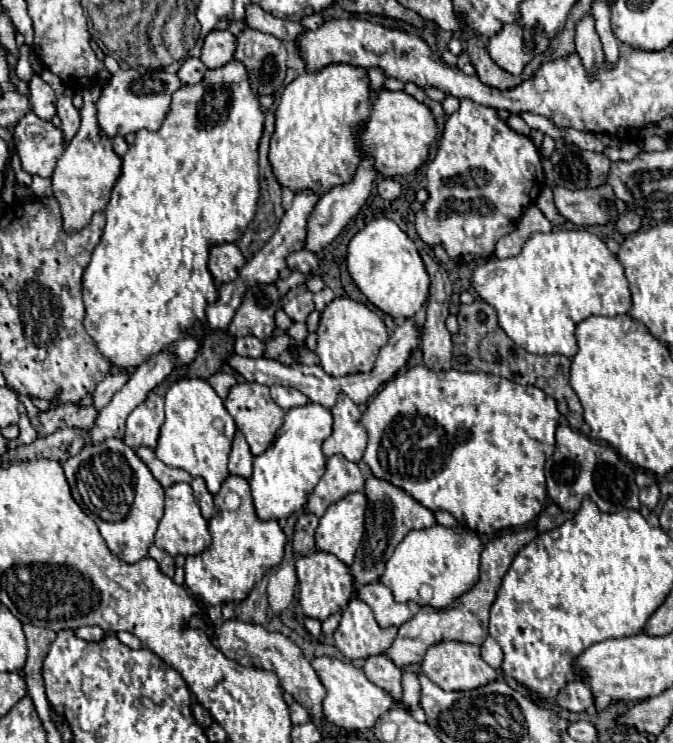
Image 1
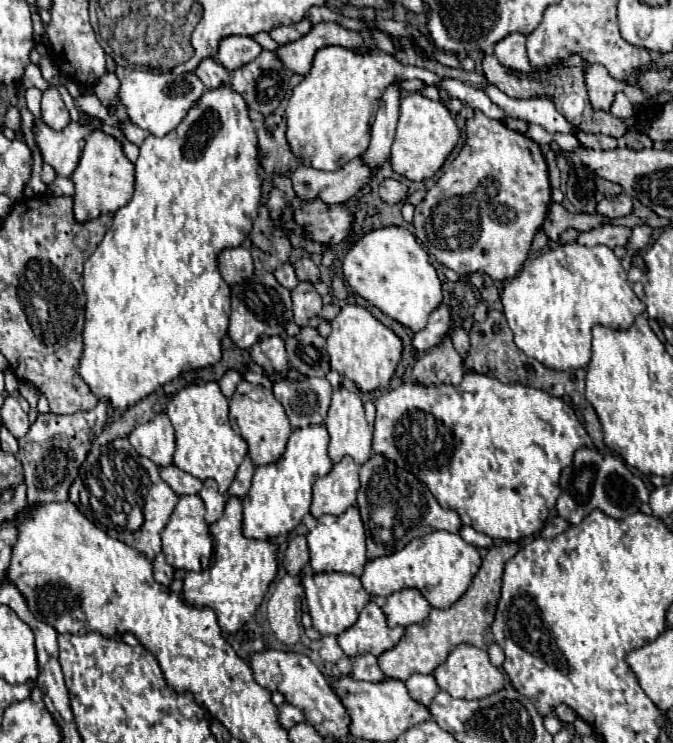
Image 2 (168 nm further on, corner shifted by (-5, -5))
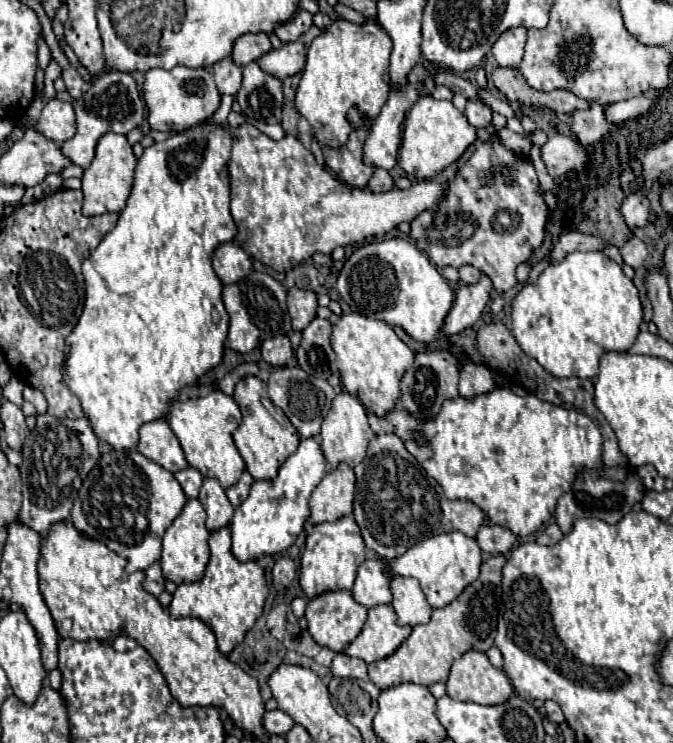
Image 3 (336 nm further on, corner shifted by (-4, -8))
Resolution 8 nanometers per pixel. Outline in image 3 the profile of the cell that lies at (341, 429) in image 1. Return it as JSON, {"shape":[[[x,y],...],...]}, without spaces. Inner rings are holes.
{"shape":[[[341,391],[333,399],[331,409],[321,425],[321,449],[323,449],[325,463],[329,465],[329,469],[335,469],[341,461],[345,461],[349,467],[355,467],[357,463],[361,463],[365,457],[365,449],[367,449],[371,435],[373,433],[369,429],[367,411],[365,411],[363,403],[357,397],[349,395],[347,391]]]}

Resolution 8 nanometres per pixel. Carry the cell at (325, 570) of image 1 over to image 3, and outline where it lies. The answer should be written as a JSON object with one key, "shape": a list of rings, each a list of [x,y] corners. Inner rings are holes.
{"shape":[[[335,591],[335,593],[323,593],[315,599],[311,599],[307,603],[305,609],[305,617],[309,623],[309,633],[315,639],[315,643],[319,643],[321,647],[329,647],[337,653],[343,653],[347,649],[347,645],[361,633],[365,619],[367,619],[367,609],[359,603],[353,601],[349,591]]]}

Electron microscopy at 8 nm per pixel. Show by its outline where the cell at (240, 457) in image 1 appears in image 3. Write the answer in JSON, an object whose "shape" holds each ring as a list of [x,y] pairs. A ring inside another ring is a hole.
{"shape":[[[245,471],[245,473],[241,475],[241,479],[237,481],[237,485],[233,485],[233,487],[227,489],[227,497],[229,497],[229,501],[231,501],[233,507],[239,507],[239,503],[249,495],[251,483],[253,483],[253,477]]]}

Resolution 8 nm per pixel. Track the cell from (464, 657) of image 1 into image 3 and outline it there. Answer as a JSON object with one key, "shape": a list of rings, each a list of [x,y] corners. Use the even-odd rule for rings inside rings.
{"shape":[[[467,651],[451,667],[447,695],[455,701],[499,705],[513,695],[513,685],[501,669],[489,663],[485,653]]]}

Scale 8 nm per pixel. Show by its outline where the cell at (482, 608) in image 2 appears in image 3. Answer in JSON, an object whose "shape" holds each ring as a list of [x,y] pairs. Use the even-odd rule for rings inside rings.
{"shape":[[[493,555],[481,565],[481,575],[473,581],[455,601],[449,605],[435,609],[431,621],[425,625],[417,625],[413,633],[401,643],[401,647],[381,661],[369,665],[369,679],[385,691],[387,687],[395,687],[399,683],[419,683],[433,685],[445,683],[451,663],[459,659],[459,655],[467,651],[485,653],[493,647],[495,629],[497,629],[497,605],[501,599],[501,569],[505,565],[503,555]]]}

